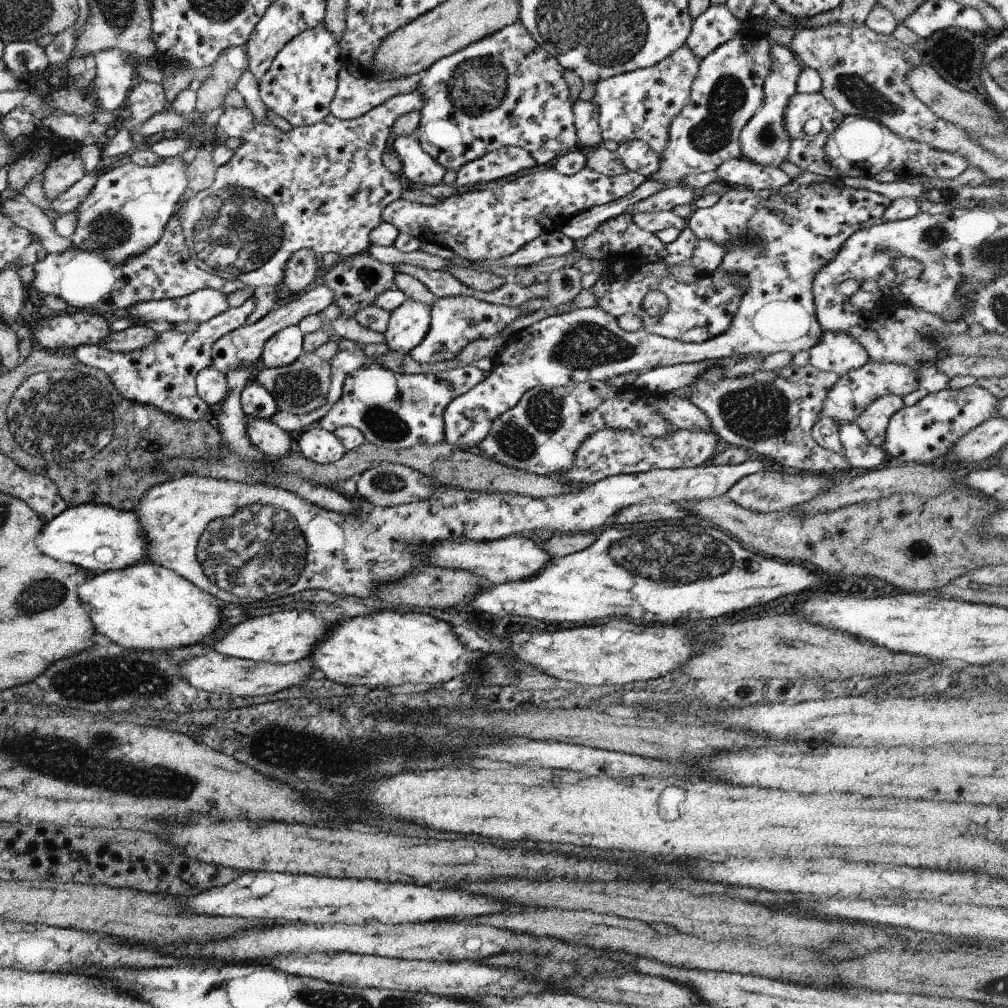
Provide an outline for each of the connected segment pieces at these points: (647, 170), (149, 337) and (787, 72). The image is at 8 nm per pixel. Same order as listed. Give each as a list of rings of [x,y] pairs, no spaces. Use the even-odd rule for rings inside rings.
[[[630,140],[619,144],[617,153],[628,171],[640,173],[647,179],[660,168],[660,156],[642,140]]]
[[[138,324],[121,331],[111,332],[110,336],[99,346],[106,350],[112,350],[112,352],[132,352],[132,350],[150,346],[156,340],[158,340],[158,334],[154,330]]]
[[[771,44],[770,56],[772,56],[772,72],[764,80],[764,102],[758,108],[756,114],[750,118],[746,126],[740,132],[741,156],[750,158],[752,162],[771,167],[778,167],[786,162],[790,152],[790,136],[784,126],[784,112],[790,102],[790,98],[797,93],[796,80],[802,72],[796,55],[789,47]]]

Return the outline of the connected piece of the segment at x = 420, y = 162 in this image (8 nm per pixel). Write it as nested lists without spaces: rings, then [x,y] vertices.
[[[416,135],[394,137],[392,148],[401,160],[401,174],[408,178],[411,186],[436,186],[444,178],[446,168],[422,150]]]

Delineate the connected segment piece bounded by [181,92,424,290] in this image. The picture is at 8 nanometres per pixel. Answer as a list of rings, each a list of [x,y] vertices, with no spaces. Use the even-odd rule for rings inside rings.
[[[418,92],[398,94],[398,96],[390,98],[388,102],[372,108],[372,110],[364,114],[364,116],[359,116],[352,120],[340,120],[340,118],[336,118],[336,116],[330,113],[322,122],[318,122],[318,124],[292,127],[290,132],[282,132],[282,130],[278,130],[278,128],[270,122],[265,124],[264,122],[258,122],[246,106],[244,108],[225,107],[225,111],[219,116],[217,122],[218,132],[226,137],[232,136],[232,138],[240,138],[242,144],[235,150],[230,162],[218,167],[218,172],[216,172],[212,186],[206,188],[206,190],[197,192],[193,200],[190,200],[183,207],[181,227],[186,239],[186,246],[188,246],[188,252],[190,252],[194,264],[196,264],[199,269],[205,270],[220,278],[239,280],[240,283],[252,287],[255,290],[263,286],[282,288],[286,262],[290,260],[290,256],[292,256],[294,252],[298,252],[298,250],[302,250],[302,248],[314,250],[318,257],[328,254],[328,252],[340,254],[340,258],[348,258],[348,256],[353,257],[360,253],[366,253],[371,245],[370,232],[383,221],[381,217],[382,210],[384,210],[390,202],[400,199],[402,192],[404,192],[402,182],[398,180],[398,176],[392,174],[383,163],[383,154],[386,151],[388,137],[392,135],[392,125],[399,116],[412,111],[422,110],[422,106],[424,106],[424,102],[422,102],[422,96],[420,96]]]

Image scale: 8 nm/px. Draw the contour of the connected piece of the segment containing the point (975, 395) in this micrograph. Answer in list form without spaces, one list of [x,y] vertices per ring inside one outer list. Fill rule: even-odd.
[[[969,386],[960,390],[944,389],[929,394],[912,406],[904,406],[890,417],[884,447],[897,463],[926,464],[939,460],[966,432],[996,414],[999,398],[986,388]]]

